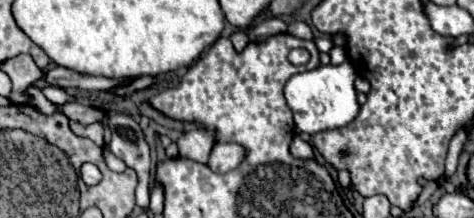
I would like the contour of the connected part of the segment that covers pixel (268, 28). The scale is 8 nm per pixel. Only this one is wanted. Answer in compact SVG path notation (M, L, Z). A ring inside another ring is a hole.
M269 18L261 24L257 24L255 28L249 30L249 42L253 40L265 40L265 36L275 36L275 34L281 34L287 30L287 24L281 22L279 18Z

